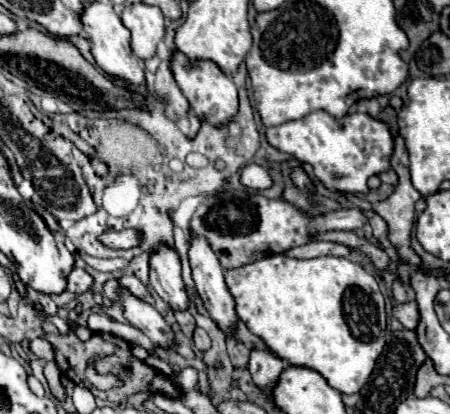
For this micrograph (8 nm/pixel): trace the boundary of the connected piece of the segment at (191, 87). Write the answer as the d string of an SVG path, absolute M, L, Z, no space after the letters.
M174 53L172 59L172 73L182 89L184 97L190 103L192 113L200 119L206 121L212 127L220 127L232 121L232 117L238 113L238 91L236 85L232 83L230 77L226 77L212 61L190 61L182 53Z

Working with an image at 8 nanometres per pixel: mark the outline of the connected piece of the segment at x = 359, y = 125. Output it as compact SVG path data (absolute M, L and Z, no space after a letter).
M326 111L308 113L304 119L288 121L276 127L268 127L268 143L298 159L300 163L310 163L314 167L314 177L334 193L368 193L366 181L372 175L390 171L390 159L394 151L394 139L386 123L364 115L348 113L342 119L328 115Z

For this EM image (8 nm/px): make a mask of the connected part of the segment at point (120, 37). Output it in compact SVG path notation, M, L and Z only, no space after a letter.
M102 1L86 3L86 9L82 13L82 25L84 25L86 37L92 43L94 59L104 73L108 73L114 79L126 81L130 85L142 85L146 81L144 69L138 65L138 59L130 49L130 31L122 25L118 13L112 9L110 3L102 3Z

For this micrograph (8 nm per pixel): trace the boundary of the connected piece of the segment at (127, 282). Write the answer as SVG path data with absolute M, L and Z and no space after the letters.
M130 275L130 277L120 277L118 283L120 283L126 291L130 291L134 297L138 297L138 299L148 301L150 305L154 305L154 297L152 297L152 293L148 291L148 287L144 287L144 285L140 283L138 277L134 277L134 275Z

